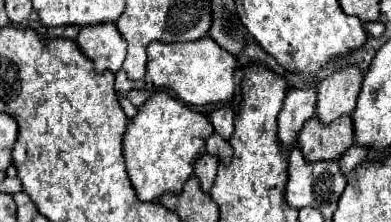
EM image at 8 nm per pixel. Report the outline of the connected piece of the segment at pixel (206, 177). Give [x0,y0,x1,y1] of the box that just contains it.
[194,154,218,192]

